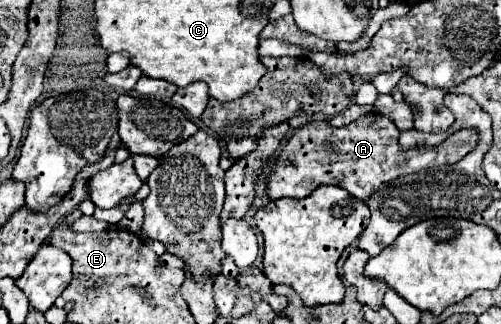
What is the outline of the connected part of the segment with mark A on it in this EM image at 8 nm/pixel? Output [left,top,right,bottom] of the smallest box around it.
[266,112,478,202]

